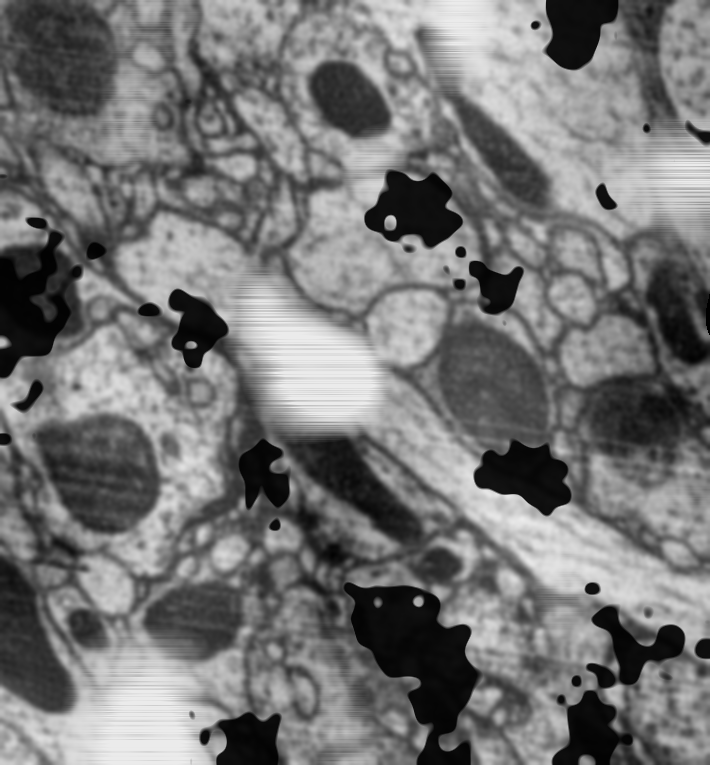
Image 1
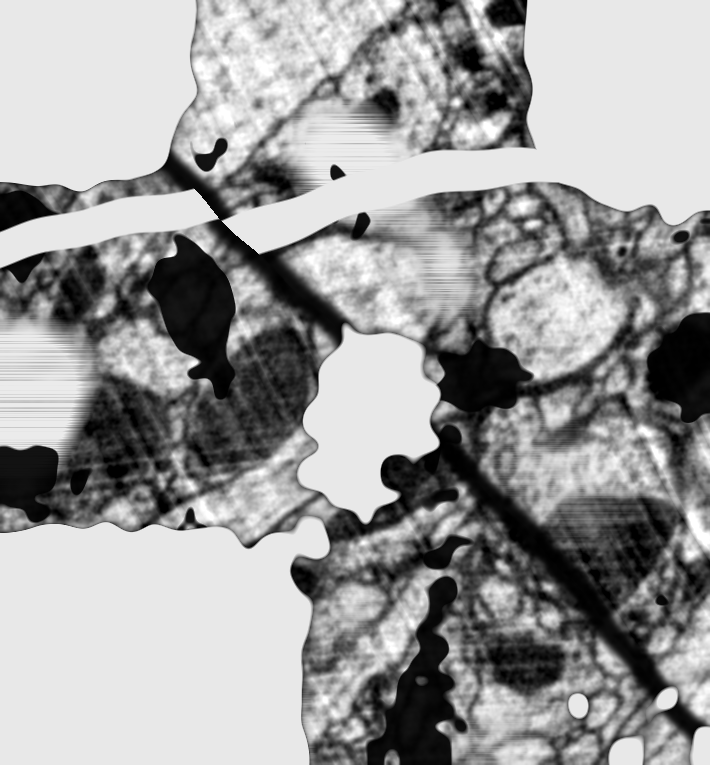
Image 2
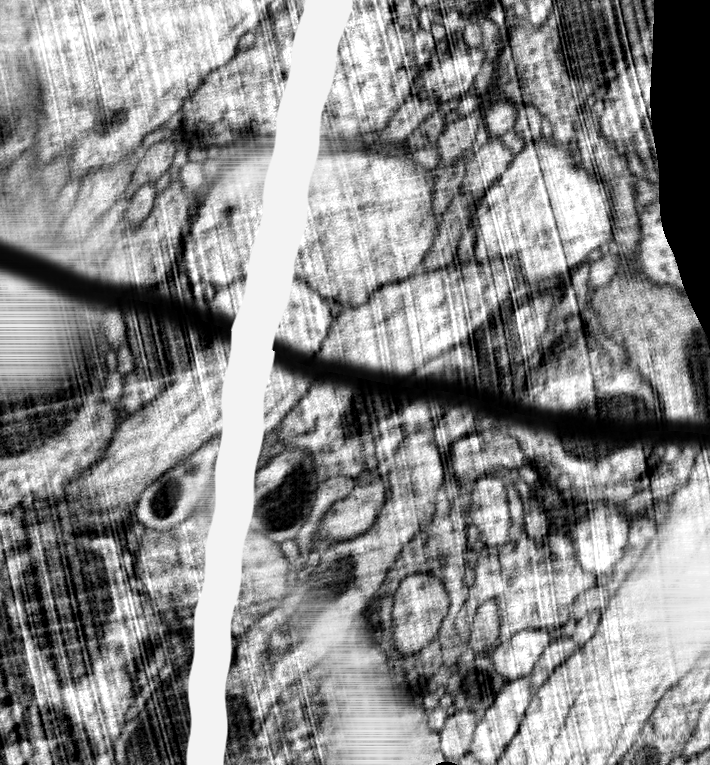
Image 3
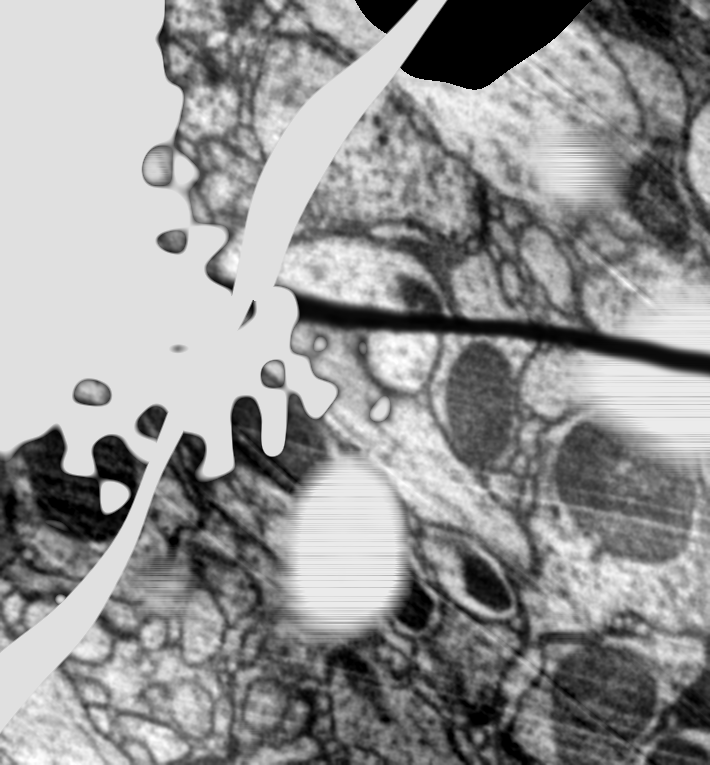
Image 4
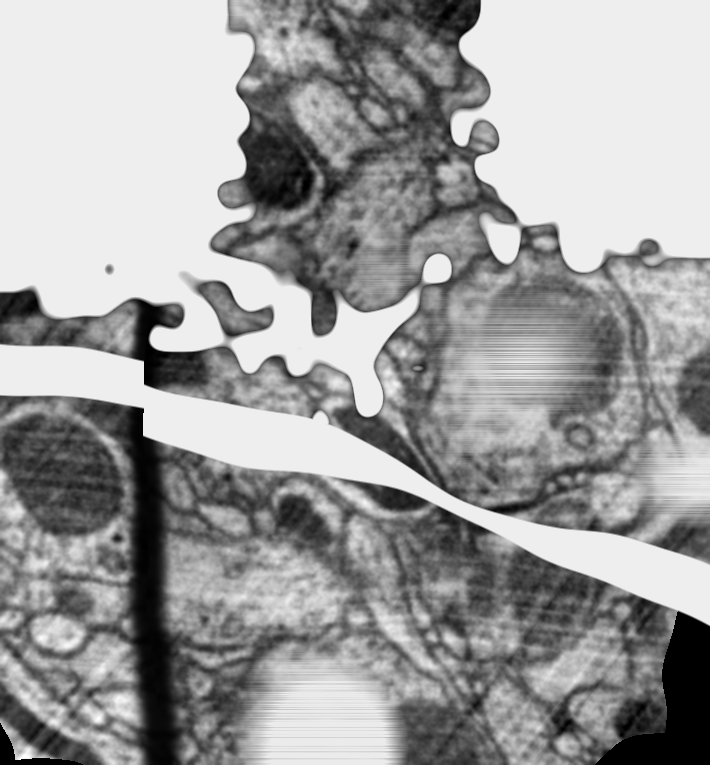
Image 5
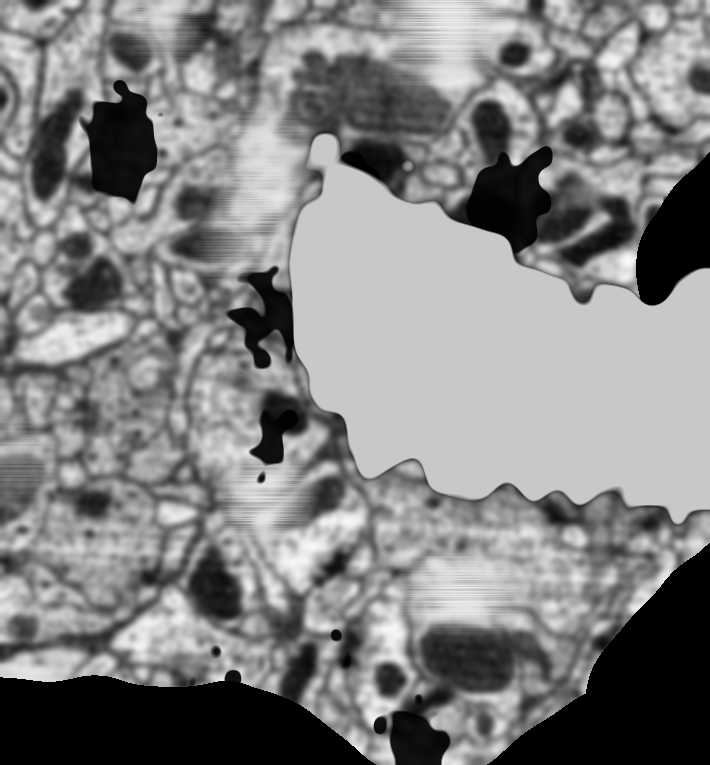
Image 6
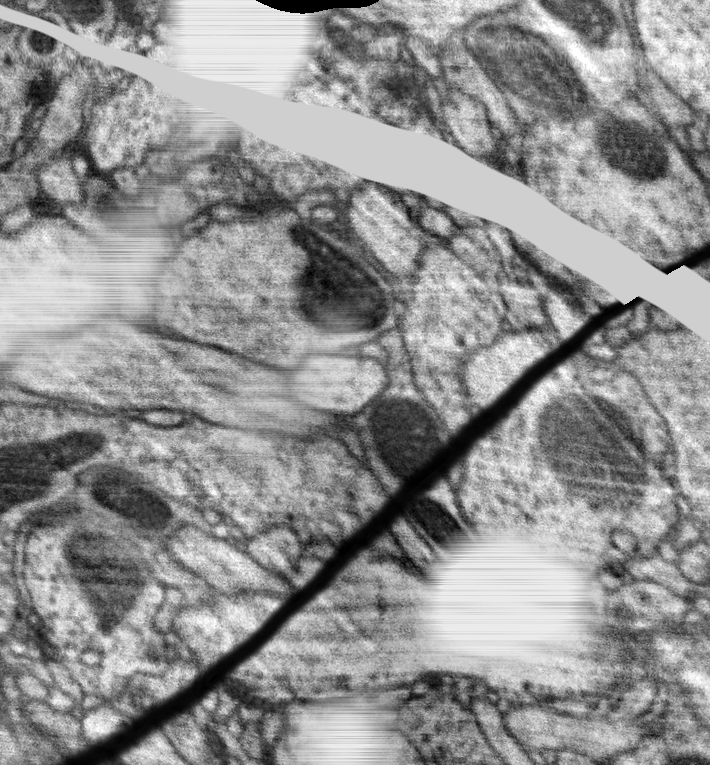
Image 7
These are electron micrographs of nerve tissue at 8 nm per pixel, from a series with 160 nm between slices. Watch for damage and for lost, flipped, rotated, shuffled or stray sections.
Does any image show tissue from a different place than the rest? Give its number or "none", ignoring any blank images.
6

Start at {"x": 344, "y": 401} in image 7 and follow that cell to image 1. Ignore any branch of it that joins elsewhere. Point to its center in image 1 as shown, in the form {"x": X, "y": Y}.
{"x": 407, "y": 326}

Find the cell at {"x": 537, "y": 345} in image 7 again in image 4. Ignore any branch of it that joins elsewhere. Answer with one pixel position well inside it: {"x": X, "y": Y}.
{"x": 558, "y": 382}

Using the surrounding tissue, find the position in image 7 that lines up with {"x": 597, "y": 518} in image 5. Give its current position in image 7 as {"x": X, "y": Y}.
{"x": 646, "y": 627}

